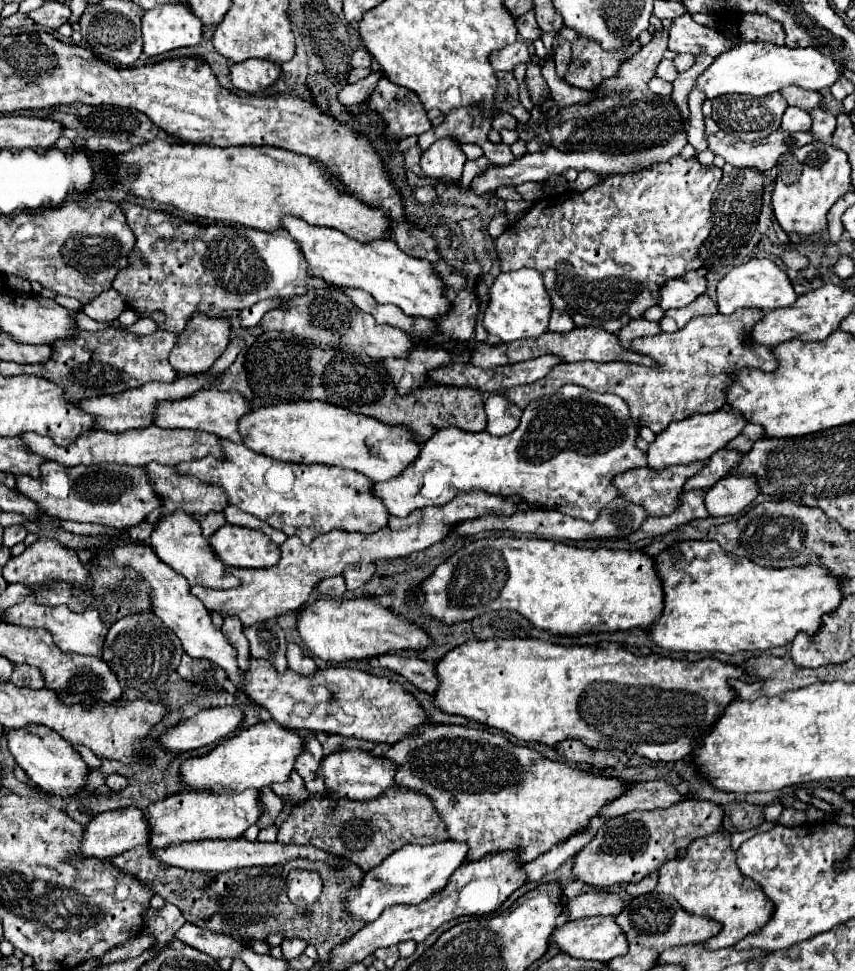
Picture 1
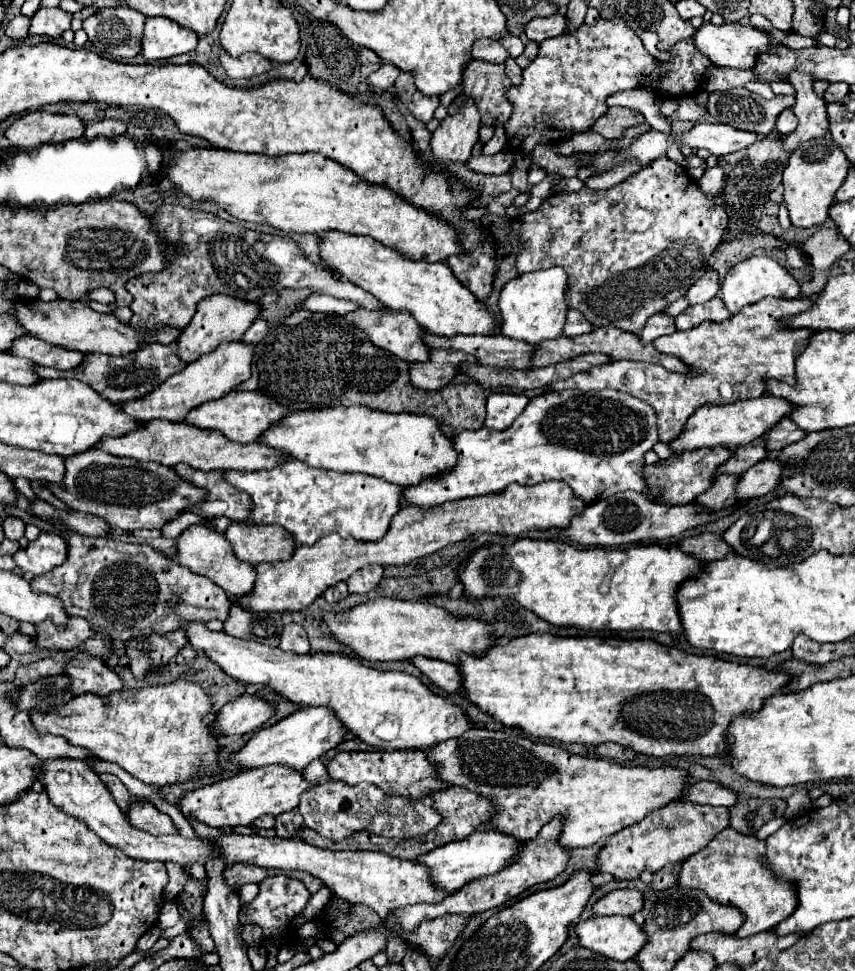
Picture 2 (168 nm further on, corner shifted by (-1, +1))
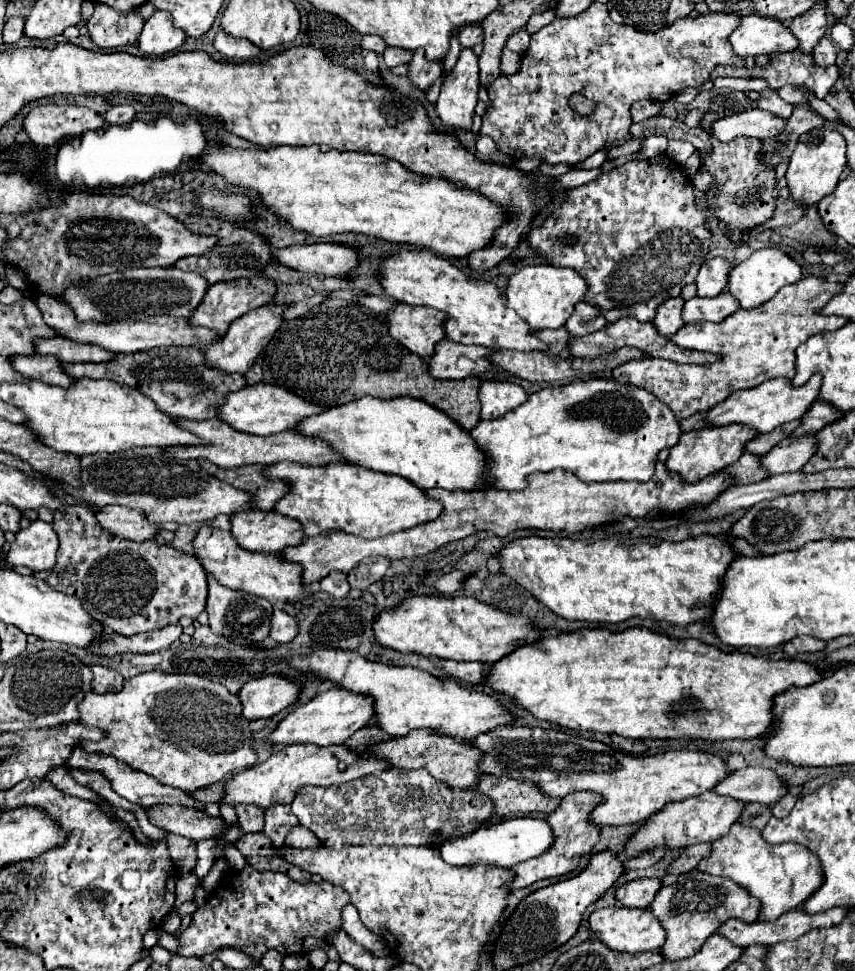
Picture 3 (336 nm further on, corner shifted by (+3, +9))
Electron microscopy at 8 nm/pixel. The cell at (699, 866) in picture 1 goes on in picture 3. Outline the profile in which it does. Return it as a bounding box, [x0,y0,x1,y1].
[697,824,823,920]

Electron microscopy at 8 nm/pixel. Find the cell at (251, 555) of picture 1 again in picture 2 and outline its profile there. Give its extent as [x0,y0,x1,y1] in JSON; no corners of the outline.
[225,522,295,564]

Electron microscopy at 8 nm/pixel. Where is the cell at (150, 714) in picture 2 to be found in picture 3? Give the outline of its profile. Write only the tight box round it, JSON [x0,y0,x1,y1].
[79,672,257,794]

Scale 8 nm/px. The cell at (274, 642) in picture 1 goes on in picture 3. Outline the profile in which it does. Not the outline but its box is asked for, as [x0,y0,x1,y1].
[205,574,273,644]

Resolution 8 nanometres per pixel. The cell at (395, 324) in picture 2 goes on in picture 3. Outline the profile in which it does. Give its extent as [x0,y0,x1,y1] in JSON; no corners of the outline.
[387,304,449,360]

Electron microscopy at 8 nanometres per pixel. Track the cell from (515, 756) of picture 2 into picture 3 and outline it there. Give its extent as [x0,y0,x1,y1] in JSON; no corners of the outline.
[473,726,731,826]

